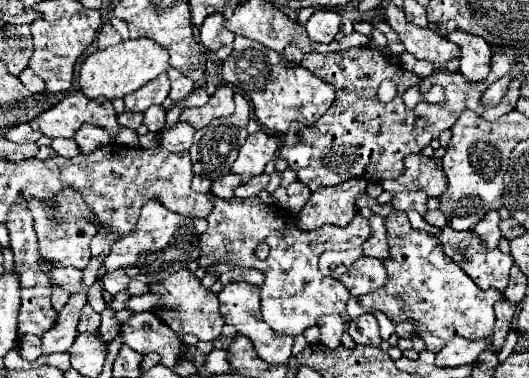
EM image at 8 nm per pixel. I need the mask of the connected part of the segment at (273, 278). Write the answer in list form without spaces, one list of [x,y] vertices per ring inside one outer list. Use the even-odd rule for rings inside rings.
[[[213,197],[213,209],[207,215],[207,231],[199,237],[201,255],[197,265],[201,269],[215,263],[231,263],[233,267],[253,267],[265,273],[265,283],[261,287],[261,313],[265,323],[287,335],[299,335],[307,327],[317,325],[317,319],[323,315],[343,315],[347,311],[347,301],[351,293],[333,277],[323,277],[317,261],[319,255],[327,249],[351,249],[363,245],[371,237],[371,223],[363,215],[355,213],[349,225],[335,227],[323,225],[315,231],[303,231],[297,227],[297,217],[277,205],[267,205],[259,197],[229,201]],[[259,241],[267,241],[271,253],[265,261],[257,259],[255,247]]]

